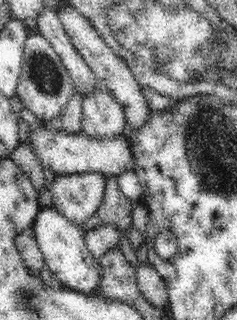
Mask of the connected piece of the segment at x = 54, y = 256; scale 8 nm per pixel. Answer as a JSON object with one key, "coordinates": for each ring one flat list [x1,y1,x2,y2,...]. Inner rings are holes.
{"coordinates":[[50,205,41,208,33,227,45,263,50,273,53,273,55,283,87,294,95,293,102,281,102,266,100,260,92,257,88,251,82,237,82,229,78,224,70,222,61,211]]}

